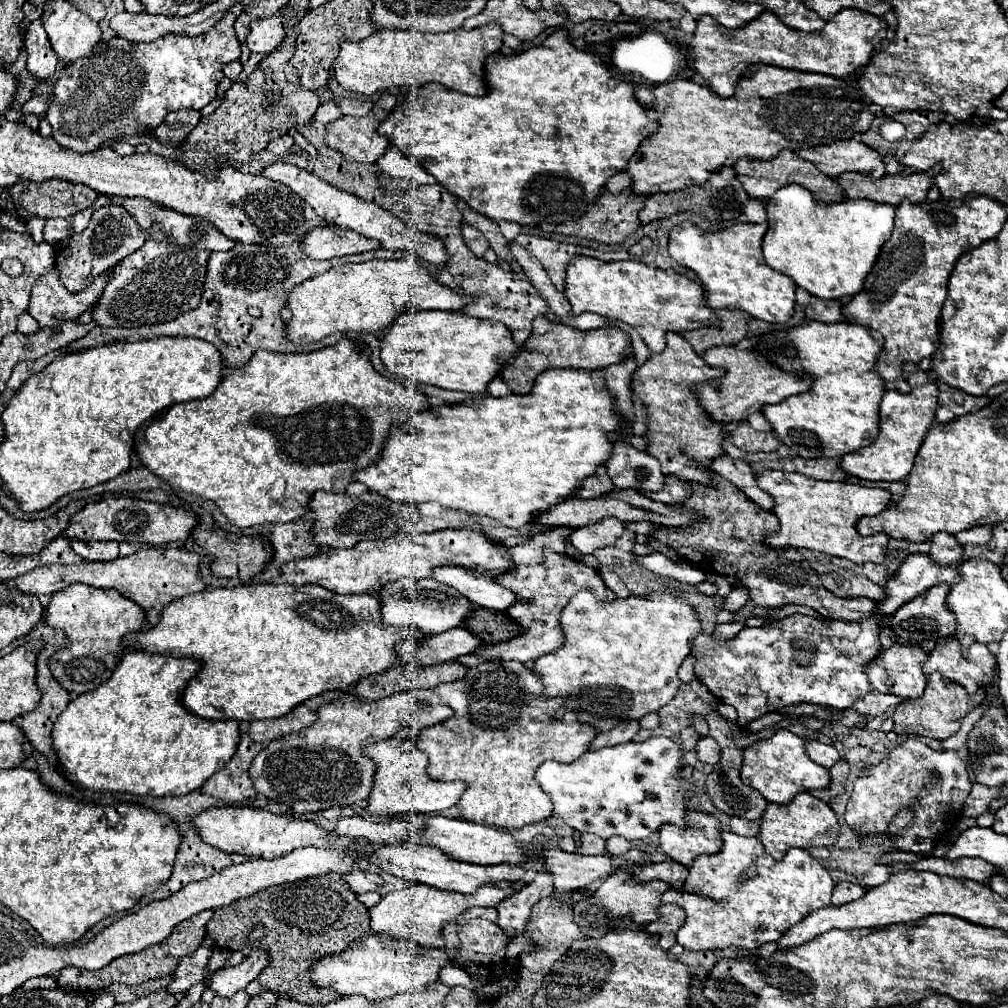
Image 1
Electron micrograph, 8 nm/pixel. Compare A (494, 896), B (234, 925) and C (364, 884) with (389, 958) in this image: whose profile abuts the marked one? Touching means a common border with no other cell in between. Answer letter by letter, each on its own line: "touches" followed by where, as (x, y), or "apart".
A: touches (415, 943)
B: touches (330, 956)
C: apart

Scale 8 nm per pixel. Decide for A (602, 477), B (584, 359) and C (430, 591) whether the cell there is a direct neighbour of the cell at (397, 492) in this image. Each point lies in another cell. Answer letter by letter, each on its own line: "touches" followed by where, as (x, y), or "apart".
A: touches (588, 476)
B: touches (553, 368)
C: apart

